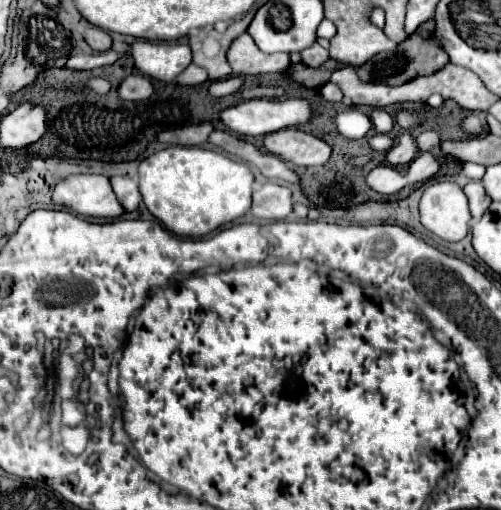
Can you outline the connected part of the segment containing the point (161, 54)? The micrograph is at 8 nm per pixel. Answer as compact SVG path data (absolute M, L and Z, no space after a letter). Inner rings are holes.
M138 40L130 46L136 68L160 82L174 82L176 76L192 62L192 50L186 44L164 44Z

